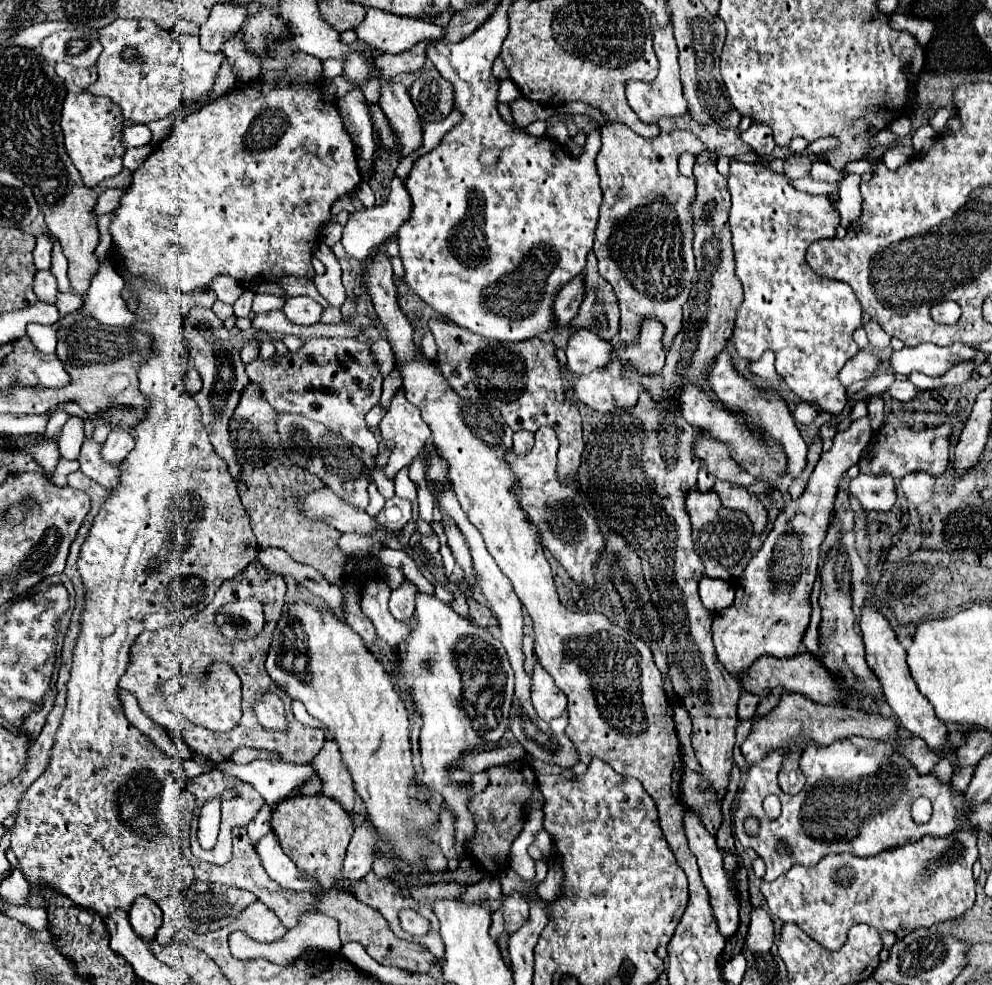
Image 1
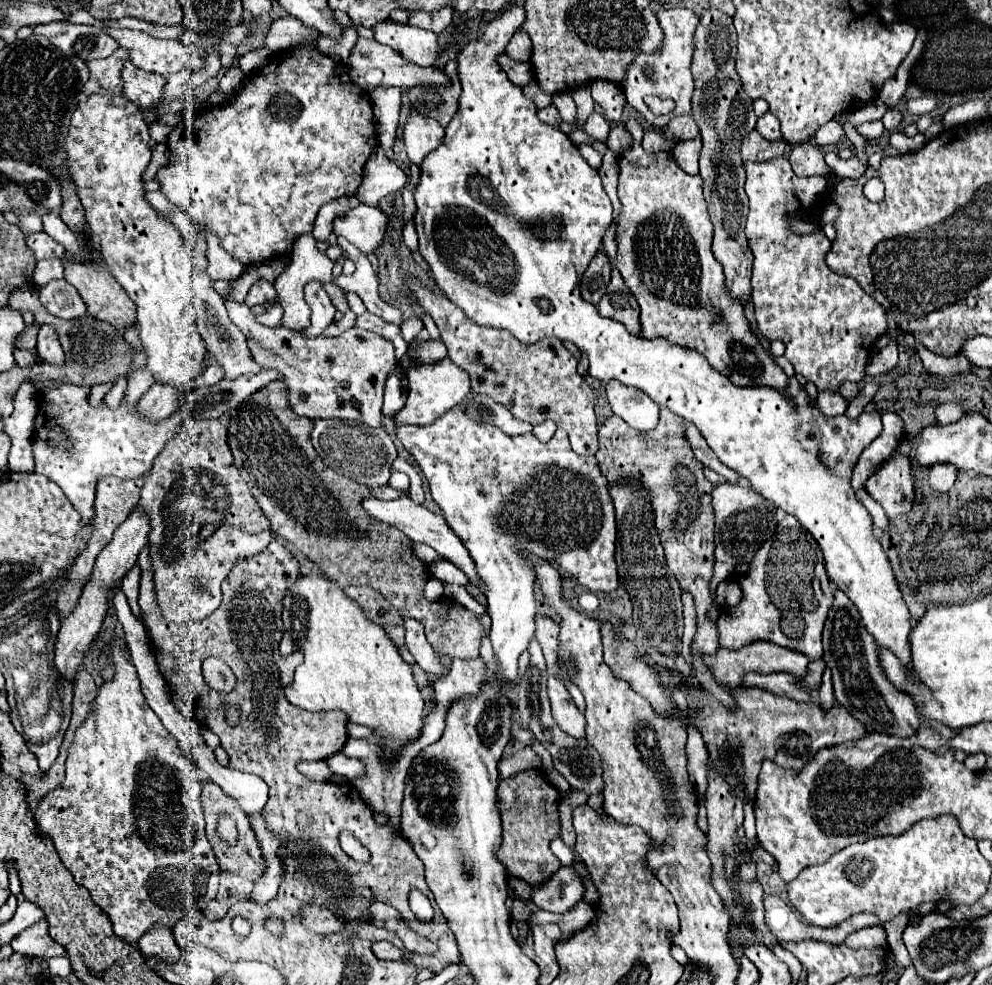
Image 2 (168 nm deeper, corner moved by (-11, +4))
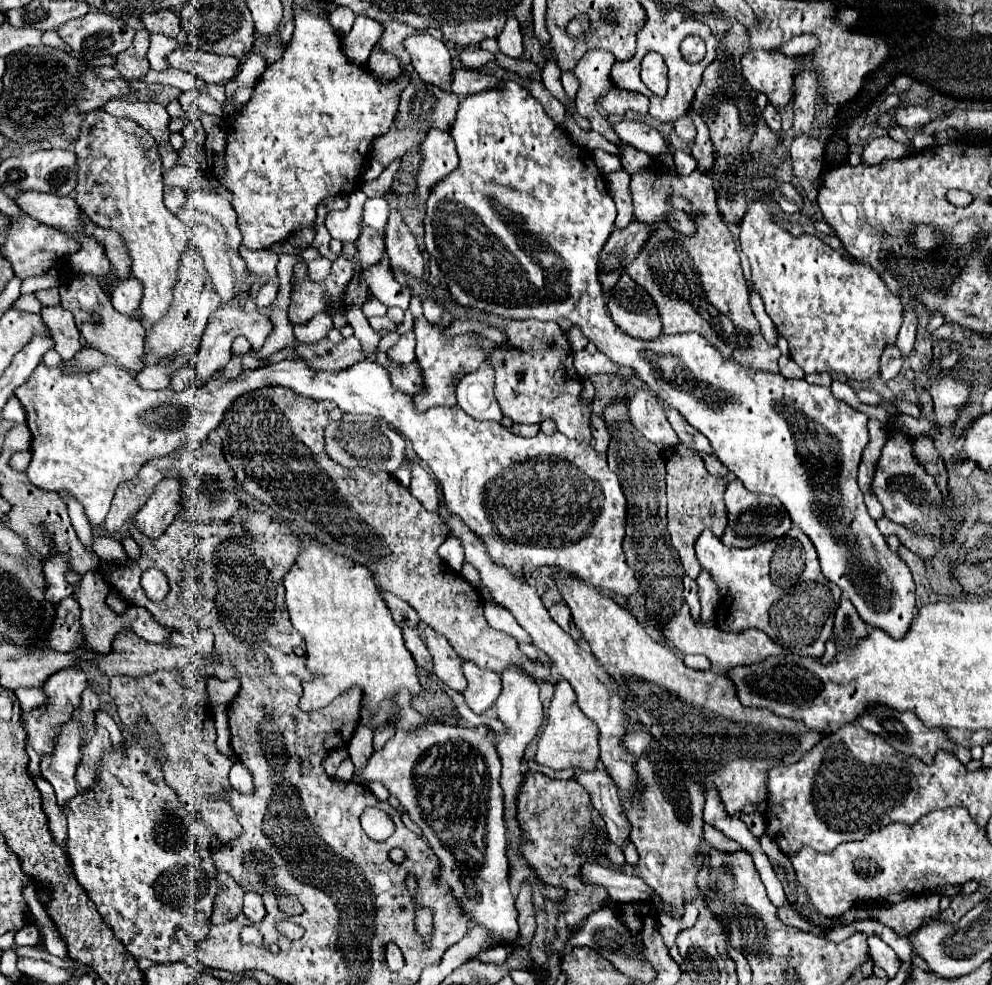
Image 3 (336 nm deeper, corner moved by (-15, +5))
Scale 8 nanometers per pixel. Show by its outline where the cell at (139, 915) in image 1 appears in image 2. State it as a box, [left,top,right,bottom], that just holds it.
[139,927,181,961]

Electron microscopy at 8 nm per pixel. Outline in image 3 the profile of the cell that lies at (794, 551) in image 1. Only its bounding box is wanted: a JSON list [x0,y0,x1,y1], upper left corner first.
[695,528,841,658]

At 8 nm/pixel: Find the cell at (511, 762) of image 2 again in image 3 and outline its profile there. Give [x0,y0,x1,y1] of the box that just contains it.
[535,680,599,772]

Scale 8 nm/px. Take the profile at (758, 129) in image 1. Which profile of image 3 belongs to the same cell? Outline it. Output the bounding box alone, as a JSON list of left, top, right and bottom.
[763,102,781,132]

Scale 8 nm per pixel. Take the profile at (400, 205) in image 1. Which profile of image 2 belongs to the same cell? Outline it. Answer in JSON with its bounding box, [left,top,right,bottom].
[333,203,389,255]

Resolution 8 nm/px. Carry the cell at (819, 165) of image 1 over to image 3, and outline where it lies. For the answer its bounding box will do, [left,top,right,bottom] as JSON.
[863,136,911,164]

